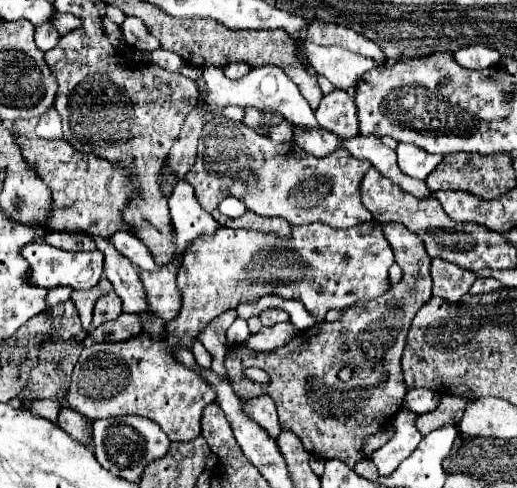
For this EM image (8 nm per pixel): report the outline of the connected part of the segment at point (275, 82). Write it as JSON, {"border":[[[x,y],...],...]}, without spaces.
{"border":[[[264,64],[260,68],[252,68],[244,78],[238,80],[230,80],[224,76],[223,69],[220,67],[209,66],[203,68],[204,80],[206,80],[206,104],[210,108],[224,108],[224,106],[256,106],[264,112],[278,112],[282,114],[290,124],[294,126],[318,126],[310,104],[304,100],[304,96],[300,94],[300,90],[296,88],[296,84],[286,76],[286,72],[282,68],[276,68],[274,64]]]}

